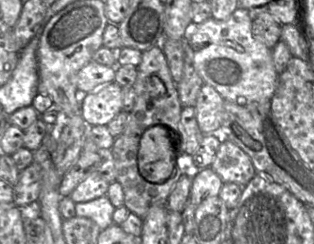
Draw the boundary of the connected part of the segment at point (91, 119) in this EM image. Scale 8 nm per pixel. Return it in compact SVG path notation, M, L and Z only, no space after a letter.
M116 82L81 95L80 113L88 126L107 126L121 111L122 87Z

